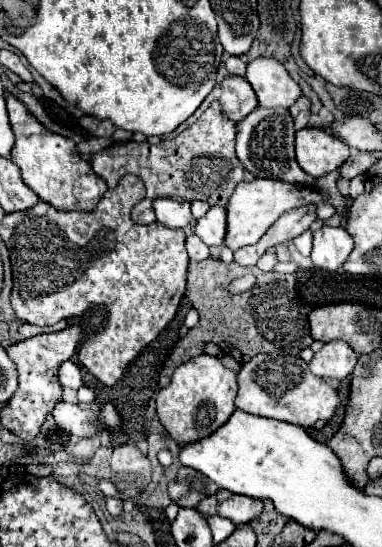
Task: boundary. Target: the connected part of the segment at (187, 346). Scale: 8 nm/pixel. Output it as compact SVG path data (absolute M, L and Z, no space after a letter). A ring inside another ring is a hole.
M206 258L202 262L190 262L186 296L192 302L192 306L198 310L200 322L194 328L190 328L188 334L180 338L176 346L172 348L170 356L166 358L160 370L160 378L158 378L160 388L168 384L168 380L172 378L172 372L180 364L184 364L186 360L192 360L192 356L202 354L202 348L208 342L218 344L224 354L236 358L240 364L248 362L252 356L260 352L274 352L278 348L290 354L298 354L300 350L308 348L314 342L310 334L310 326L308 326L310 306L300 300L298 290L296 290L296 276L292 274L262 272L256 266L242 268L242 266L236 266L236 262L224 264L222 260ZM246 274L256 274L256 278L260 278L260 284L256 284L248 292L232 296L228 292L230 282Z

